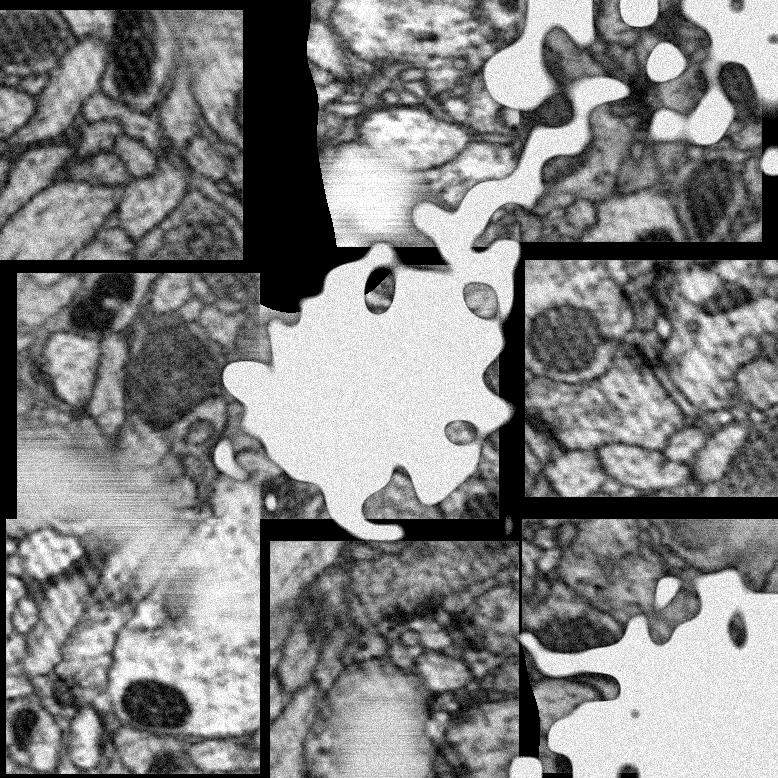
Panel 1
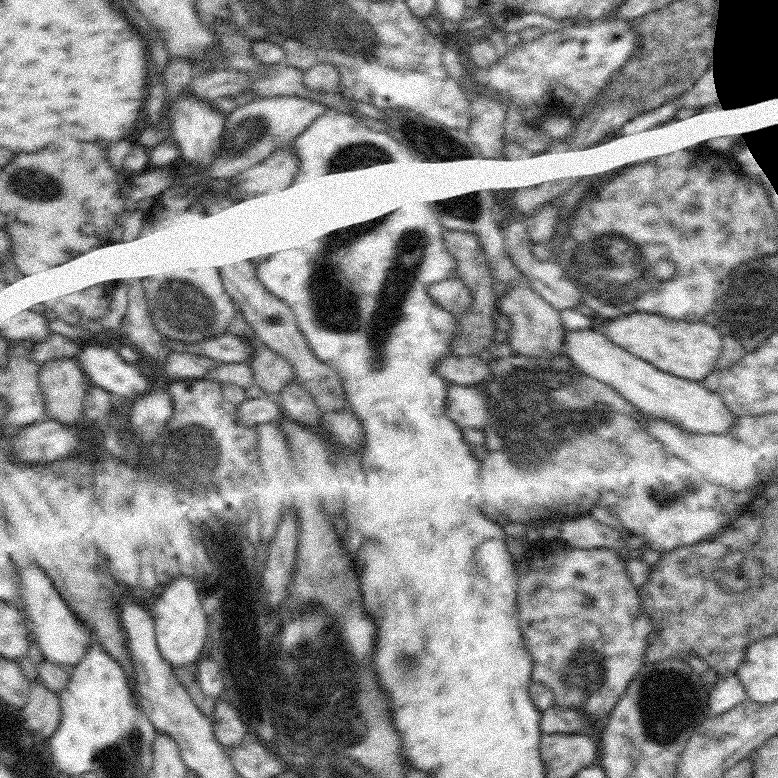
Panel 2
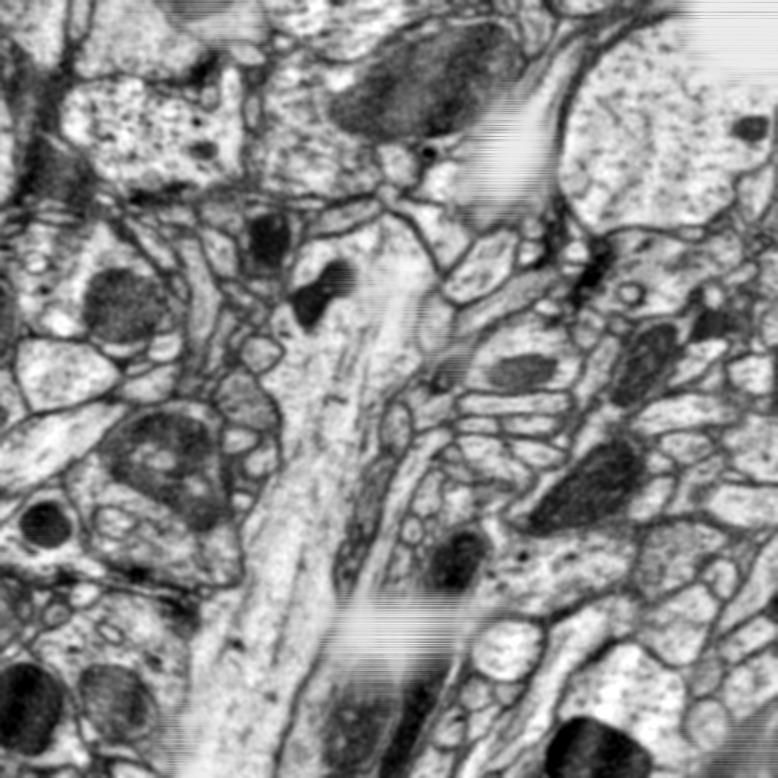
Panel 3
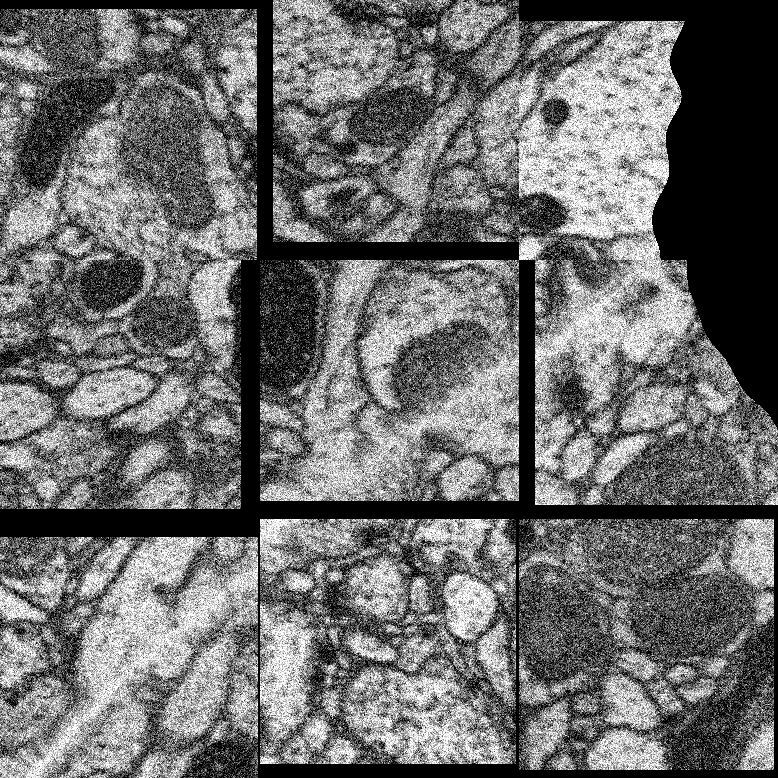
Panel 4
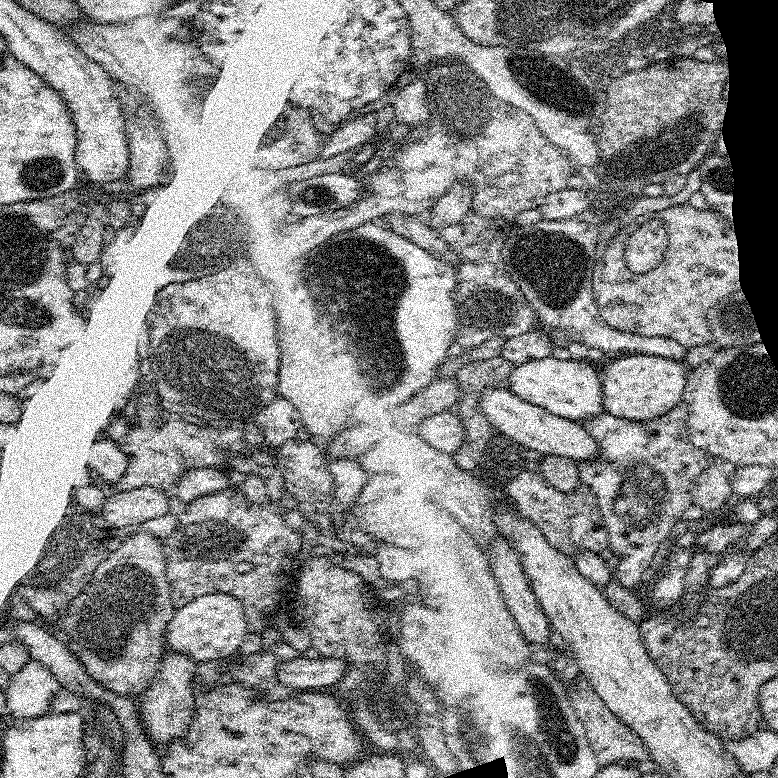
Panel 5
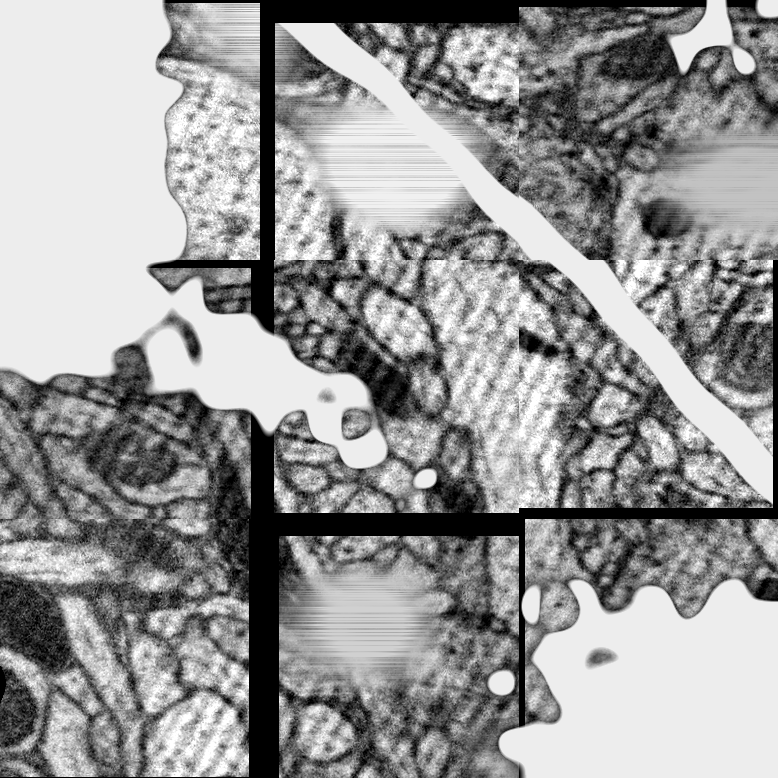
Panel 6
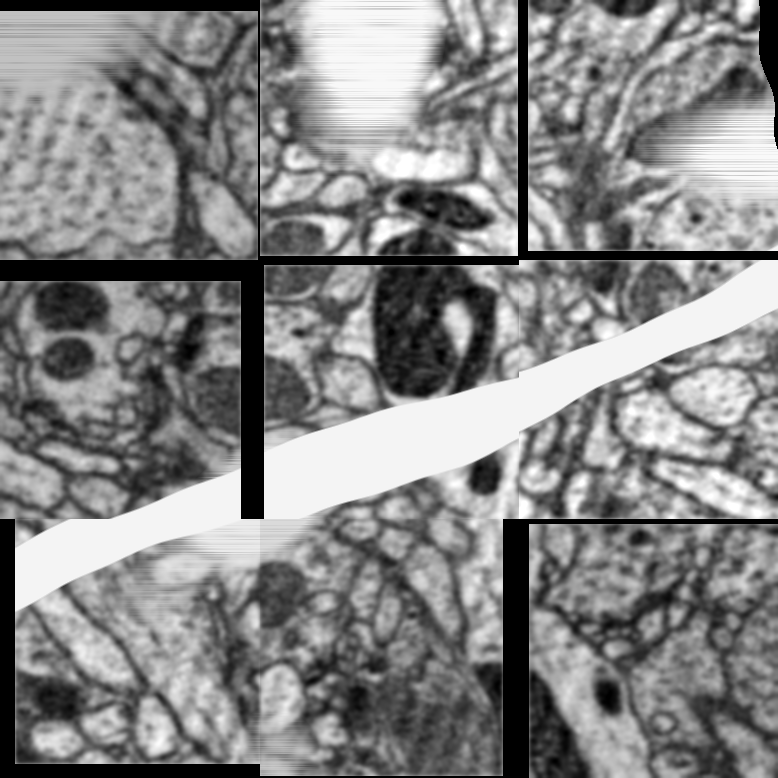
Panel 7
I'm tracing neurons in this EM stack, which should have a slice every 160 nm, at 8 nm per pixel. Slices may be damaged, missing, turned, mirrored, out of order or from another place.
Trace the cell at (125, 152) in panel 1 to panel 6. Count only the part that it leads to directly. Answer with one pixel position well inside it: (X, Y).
(613, 405)

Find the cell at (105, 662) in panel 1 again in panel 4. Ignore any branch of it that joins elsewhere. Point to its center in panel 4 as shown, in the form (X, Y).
(501, 123)

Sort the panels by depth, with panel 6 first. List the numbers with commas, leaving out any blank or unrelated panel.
6, 3, 2, 7, 5, 4, 1

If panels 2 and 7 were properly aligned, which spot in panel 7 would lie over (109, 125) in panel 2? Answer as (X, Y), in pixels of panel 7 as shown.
(162, 231)

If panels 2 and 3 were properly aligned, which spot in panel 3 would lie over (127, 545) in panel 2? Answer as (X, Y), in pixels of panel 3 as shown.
(578, 581)

